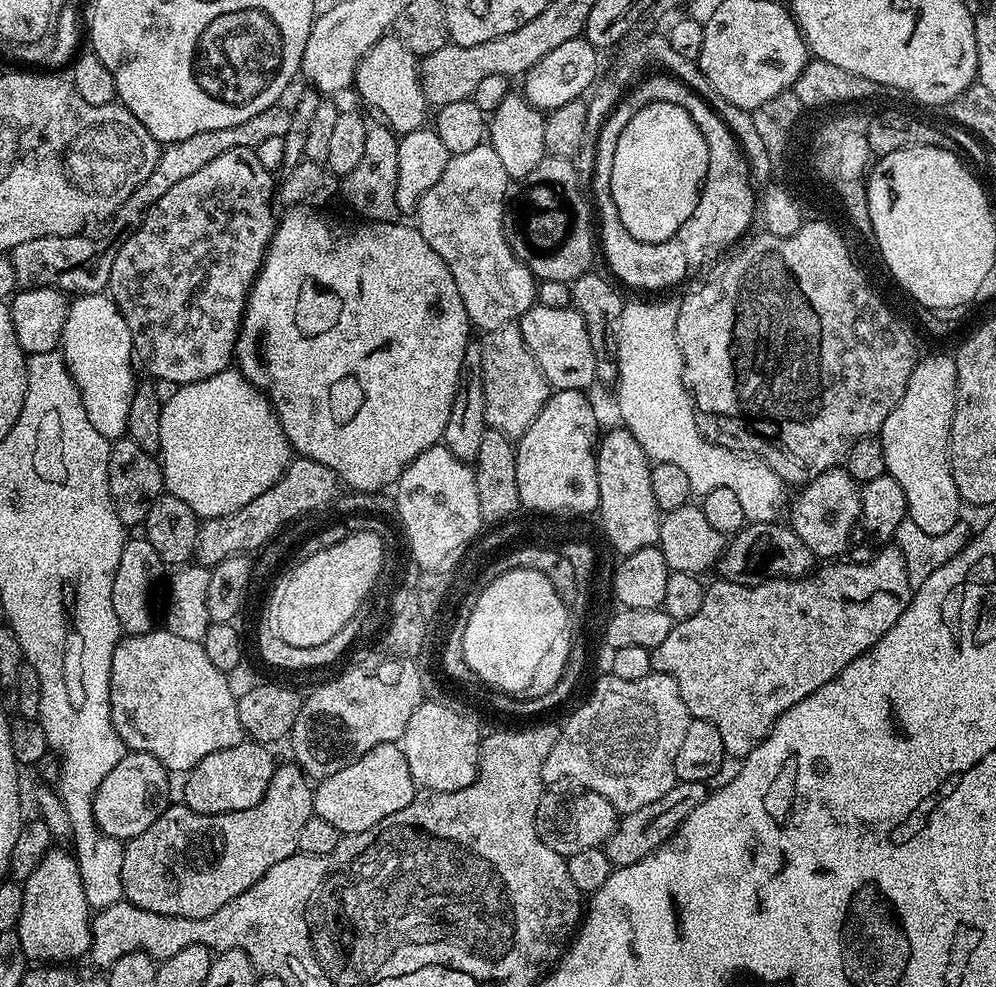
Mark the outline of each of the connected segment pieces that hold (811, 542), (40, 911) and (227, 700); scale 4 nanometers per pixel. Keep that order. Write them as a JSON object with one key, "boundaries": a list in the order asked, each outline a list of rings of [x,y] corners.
{"boundaries":[[[[837,466],[818,474],[799,489],[796,501],[791,501],[792,520],[790,526],[806,542],[813,557],[828,562],[840,558],[844,551],[847,553],[848,539],[852,536],[852,527],[857,527],[860,518],[860,488],[852,475],[843,467]]],[[[53,846],[38,862],[38,870],[23,881],[22,918],[18,918],[16,933],[22,938],[22,950],[26,950],[32,962],[76,962],[79,956],[87,957],[92,946],[92,922],[86,894],[82,890],[82,878],[76,865],[75,855],[63,852],[63,847]]],[[[153,630],[137,636],[125,635],[117,644],[110,670],[110,714],[125,749],[154,754],[169,773],[187,774],[206,754],[226,750],[241,743],[246,733],[238,718],[237,693],[228,685],[229,677],[206,658],[201,642],[178,638],[167,630]]]]}

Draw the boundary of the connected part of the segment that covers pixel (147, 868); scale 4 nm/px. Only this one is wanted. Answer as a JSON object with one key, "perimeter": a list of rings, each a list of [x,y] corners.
{"perimeter":[[[287,763],[277,767],[262,802],[258,802],[258,806],[250,806],[250,810],[207,816],[190,810],[183,802],[176,802],[155,822],[146,826],[142,834],[127,841],[122,858],[124,900],[154,914],[195,920],[206,918],[222,910],[222,906],[238,898],[238,894],[250,890],[250,886],[254,886],[254,882],[258,882],[258,878],[262,878],[270,866],[278,866],[278,862],[297,855],[300,828],[306,826],[306,822],[314,815],[314,788],[299,764]]]}

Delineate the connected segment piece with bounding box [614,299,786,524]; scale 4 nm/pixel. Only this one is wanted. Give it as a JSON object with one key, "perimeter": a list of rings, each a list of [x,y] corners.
{"perimeter":[[[675,299],[660,300],[657,304],[651,304],[648,300],[636,300],[633,304],[632,301],[625,303],[616,327],[615,362],[618,379],[614,384],[616,404],[620,407],[621,418],[624,419],[621,420],[623,427],[627,428],[630,434],[634,434],[634,438],[638,438],[638,446],[642,446],[649,461],[658,464],[671,462],[673,466],[679,466],[686,474],[693,493],[703,494],[710,490],[718,490],[718,486],[726,486],[726,490],[730,490],[738,497],[745,521],[753,524],[779,521],[780,511],[783,508],[785,511],[786,508],[786,500],[784,504],[786,485],[780,475],[759,456],[734,452],[731,448],[723,448],[721,444],[707,440],[696,425],[698,413],[684,384],[684,359],[676,337],[679,309],[680,305]]]}

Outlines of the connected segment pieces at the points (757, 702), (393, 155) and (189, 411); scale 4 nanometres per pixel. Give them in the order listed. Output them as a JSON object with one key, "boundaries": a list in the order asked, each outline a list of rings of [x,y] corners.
{"boundaries":[[[[884,546],[877,552],[880,553],[877,556],[873,555],[864,564],[825,563],[820,566],[824,568],[817,567],[811,574],[801,576],[798,580],[767,580],[761,584],[746,586],[729,580],[713,579],[713,584],[709,583],[704,589],[704,601],[698,609],[698,614],[685,620],[675,621],[669,636],[663,640],[662,646],[651,649],[652,670],[670,674],[670,678],[674,678],[674,682],[678,682],[678,694],[682,698],[682,702],[686,702],[689,717],[693,720],[710,722],[710,726],[718,729],[718,734],[722,734],[722,746],[729,757],[749,756],[754,750],[754,746],[758,746],[766,739],[774,722],[783,712],[790,710],[790,706],[802,702],[802,698],[814,694],[814,690],[826,686],[826,682],[830,682],[846,665],[854,662],[854,658],[858,658],[863,652],[869,652],[878,642],[878,638],[882,638],[882,634],[886,634],[886,630],[890,630],[890,626],[894,626],[894,622],[898,622],[898,618],[902,618],[902,610],[906,610],[906,606],[912,601],[914,591],[914,587],[907,578],[906,562],[895,546]]],[[[383,122],[369,123],[362,159],[358,161],[358,166],[354,166],[354,170],[350,170],[350,174],[346,174],[339,181],[340,196],[360,215],[357,217],[368,222],[392,222],[401,215],[396,201],[399,145],[397,133],[393,132],[387,124]]],[[[229,368],[202,382],[186,384],[175,389],[172,397],[163,401],[162,457],[164,487],[167,493],[182,498],[198,518],[211,518],[236,513],[277,484],[292,460],[292,447],[277,420],[275,408],[264,393],[253,387],[239,372]]]]}

